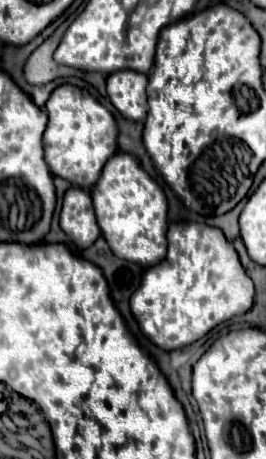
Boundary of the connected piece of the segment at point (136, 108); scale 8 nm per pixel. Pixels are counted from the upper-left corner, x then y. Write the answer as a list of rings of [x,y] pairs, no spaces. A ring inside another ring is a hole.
[[[118,70],[108,76],[108,98],[124,118],[142,120],[148,112],[146,84],[146,74],[136,70]]]

